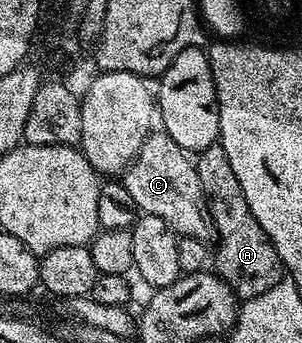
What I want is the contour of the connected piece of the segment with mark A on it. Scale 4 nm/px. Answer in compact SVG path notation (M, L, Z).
M221 144L209 146L197 155L196 165L200 188L206 198L206 207L218 242L218 247L212 250L213 269L222 281L230 285L230 291L239 300L255 298L268 292L268 288L283 281L284 267L272 240L264 228L260 228L256 216L252 216L248 200L244 200L244 192L240 188L240 180L236 180L236 172L232 172L228 152L224 152Z

